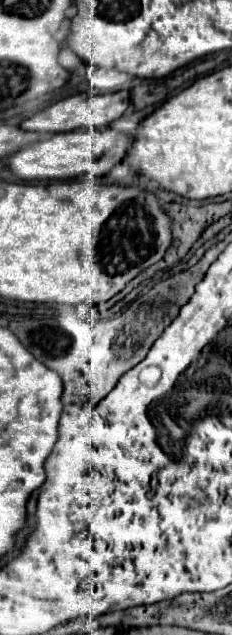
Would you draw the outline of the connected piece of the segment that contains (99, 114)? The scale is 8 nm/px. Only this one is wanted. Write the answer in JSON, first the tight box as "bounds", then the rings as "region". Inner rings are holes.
{"bounds":[19,90,129,134],"region":[[[119,90],[119,92],[109,92],[109,94],[75,94],[69,98],[63,98],[41,112],[33,114],[31,118],[23,120],[19,124],[21,130],[25,132],[41,132],[41,134],[53,134],[53,132],[71,132],[77,128],[103,128],[109,126],[113,120],[117,120],[125,110],[129,108],[129,92]]]}

